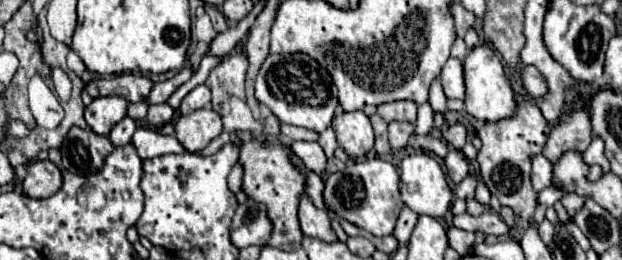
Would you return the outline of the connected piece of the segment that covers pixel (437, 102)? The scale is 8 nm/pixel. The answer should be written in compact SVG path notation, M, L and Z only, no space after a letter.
M435 78L433 82L431 82L431 88L429 88L429 104L431 104L431 108L433 110L437 110L437 112L447 112L447 106L445 106L445 100L447 100L447 96L443 94L443 88L441 88L441 82L439 82L439 78Z

